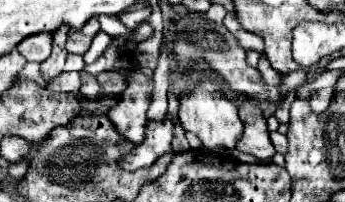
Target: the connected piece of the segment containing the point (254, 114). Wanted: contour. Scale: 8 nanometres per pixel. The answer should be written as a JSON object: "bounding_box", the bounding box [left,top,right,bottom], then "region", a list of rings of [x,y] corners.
{"bounding_box":[237,100,275,160],"region":[[[251,100],[239,102],[239,118],[243,122],[243,134],[237,140],[237,148],[245,154],[253,154],[259,160],[269,160],[275,154],[275,148],[269,140],[269,130],[261,108]]]}

